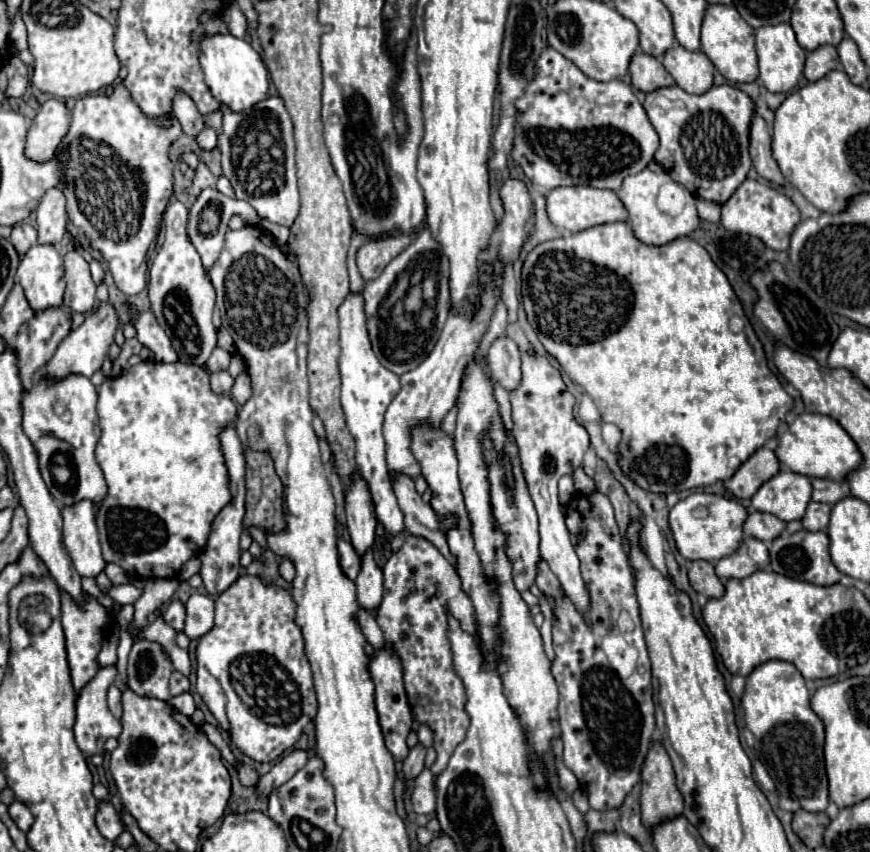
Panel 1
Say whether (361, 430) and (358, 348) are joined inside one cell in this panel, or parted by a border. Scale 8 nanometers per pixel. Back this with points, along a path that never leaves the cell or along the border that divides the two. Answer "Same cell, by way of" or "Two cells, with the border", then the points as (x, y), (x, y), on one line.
Same cell, by way of (347, 396)

